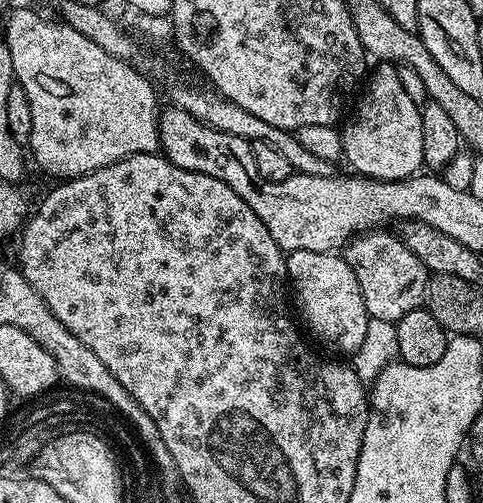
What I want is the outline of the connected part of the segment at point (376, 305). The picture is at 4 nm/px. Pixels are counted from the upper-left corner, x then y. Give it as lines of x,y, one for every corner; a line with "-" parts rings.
374,228
368,234
359,234
348,246
343,256
359,280
359,292
363,292
363,304
370,318
397,323
407,312
422,309
425,293
429,287
430,270
405,242
383,228

